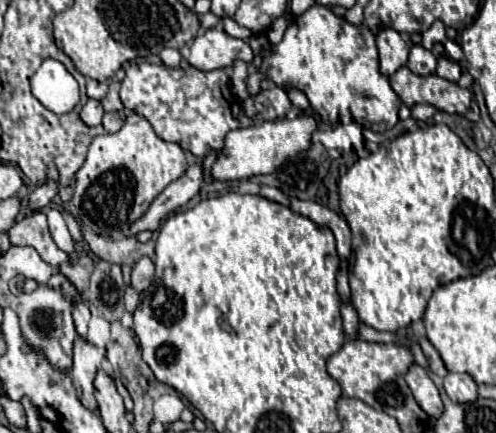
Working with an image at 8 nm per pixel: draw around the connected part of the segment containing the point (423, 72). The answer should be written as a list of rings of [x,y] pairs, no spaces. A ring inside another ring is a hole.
[[[416,44],[412,46],[410,50],[410,58],[408,58],[408,64],[406,64],[414,74],[420,74],[420,76],[428,76],[428,74],[434,74],[436,72],[436,58],[432,52],[428,52],[424,46]]]

